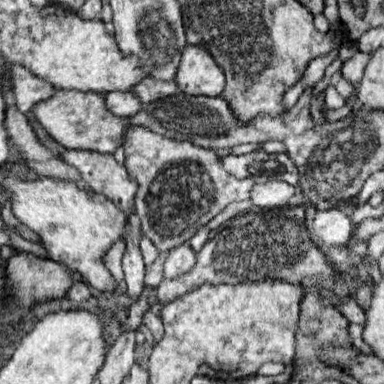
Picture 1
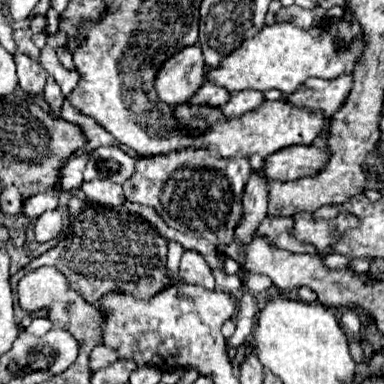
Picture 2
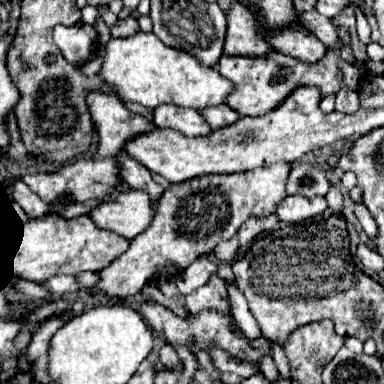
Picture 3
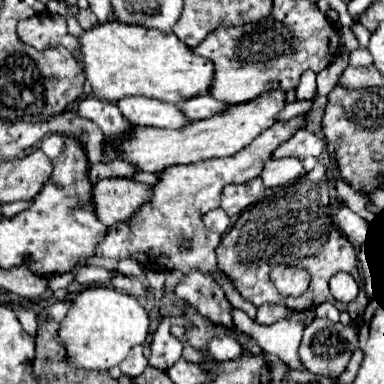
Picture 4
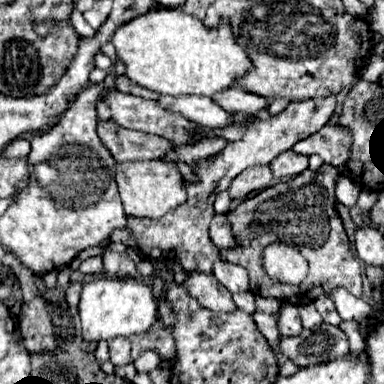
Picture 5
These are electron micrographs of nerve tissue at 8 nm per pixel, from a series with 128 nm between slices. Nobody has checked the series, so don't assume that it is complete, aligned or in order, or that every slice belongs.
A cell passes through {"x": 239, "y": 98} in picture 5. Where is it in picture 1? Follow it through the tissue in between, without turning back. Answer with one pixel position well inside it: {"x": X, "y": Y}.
{"x": 149, "y": 90}

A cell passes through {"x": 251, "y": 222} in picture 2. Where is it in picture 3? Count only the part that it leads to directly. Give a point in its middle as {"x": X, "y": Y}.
{"x": 140, "y": 178}

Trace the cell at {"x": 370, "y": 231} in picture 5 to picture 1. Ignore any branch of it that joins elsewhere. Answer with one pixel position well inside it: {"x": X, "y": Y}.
{"x": 334, "y": 228}

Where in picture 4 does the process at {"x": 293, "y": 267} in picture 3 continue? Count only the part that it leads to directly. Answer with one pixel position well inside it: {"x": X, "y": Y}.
{"x": 294, "y": 225}

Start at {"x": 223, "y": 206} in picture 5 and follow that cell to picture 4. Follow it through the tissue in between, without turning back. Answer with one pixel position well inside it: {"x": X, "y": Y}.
{"x": 217, "y": 221}

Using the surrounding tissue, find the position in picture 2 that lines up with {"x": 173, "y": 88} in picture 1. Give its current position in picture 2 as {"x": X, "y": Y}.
{"x": 211, "y": 90}

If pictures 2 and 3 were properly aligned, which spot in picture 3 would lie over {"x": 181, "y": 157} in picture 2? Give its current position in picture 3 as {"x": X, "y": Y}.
{"x": 223, "y": 168}

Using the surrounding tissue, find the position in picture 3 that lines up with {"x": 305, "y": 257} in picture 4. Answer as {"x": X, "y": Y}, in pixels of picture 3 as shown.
{"x": 332, "y": 289}

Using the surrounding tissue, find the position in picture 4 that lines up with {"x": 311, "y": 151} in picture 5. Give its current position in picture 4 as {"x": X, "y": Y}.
{"x": 311, "y": 150}

